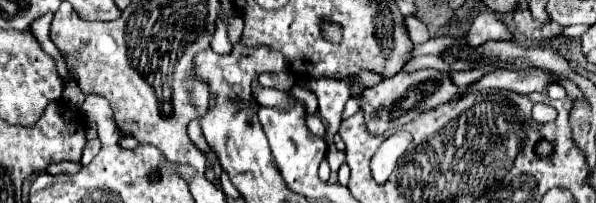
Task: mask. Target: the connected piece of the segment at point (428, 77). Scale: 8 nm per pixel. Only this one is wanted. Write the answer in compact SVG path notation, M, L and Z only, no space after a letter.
M400 70L396 76L368 88L360 98L350 98L344 106L342 120L358 111L362 111L366 116L368 132L376 134L376 136L382 136L394 124L408 124L412 118L416 118L416 114L426 112L426 110L430 110L438 104L444 104L444 102L452 100L458 92L460 90L458 90L458 86L454 84L454 80L448 72L440 72L440 70L406 72L406 70Z

